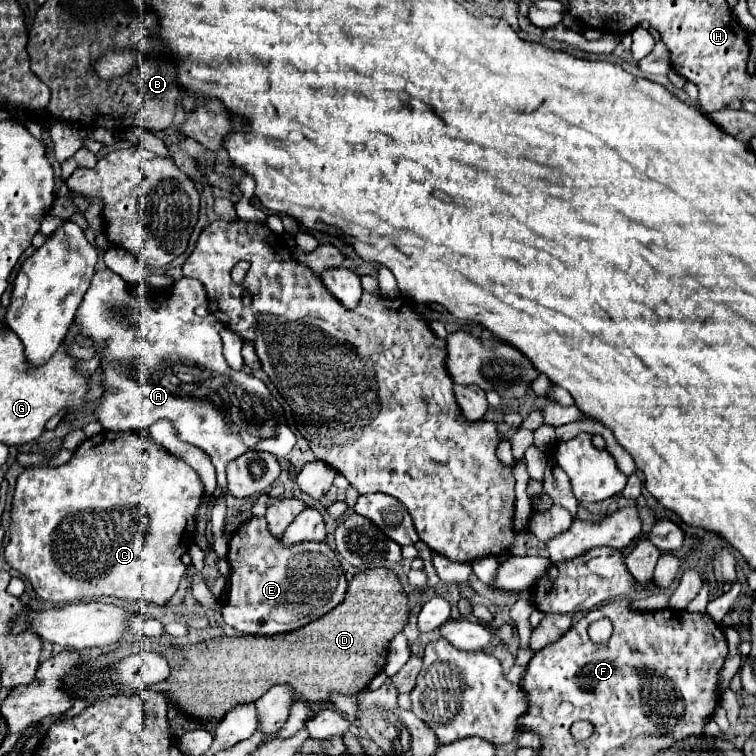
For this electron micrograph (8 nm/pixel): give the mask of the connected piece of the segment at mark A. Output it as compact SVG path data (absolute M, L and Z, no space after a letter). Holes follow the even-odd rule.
M104 269L96 271L76 313L76 321L80 323L82 335L100 343L106 341L102 367L108 391L96 409L104 429L138 429L144 433L154 421L170 419L182 441L210 455L222 488L220 499L211 510L213 549L218 557L223 557L228 552L224 536L226 463L250 449L286 457L296 437L268 387L260 379L244 371L232 371L226 365L220 341L224 325L216 317L196 317L194 307L202 303L208 303L206 289L190 277L178 279L170 295L154 307L130 295L120 275ZM140 317L150 323L150 331L138 331Z

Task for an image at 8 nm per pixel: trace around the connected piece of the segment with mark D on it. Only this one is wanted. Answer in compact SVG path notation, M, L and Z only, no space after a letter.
M392 569L360 571L348 583L344 601L338 607L334 607L332 613L326 613L324 617L316 619L310 625L304 625L302 629L280 633L274 637L250 637L250 635L226 637L222 635L210 641L202 641L198 645L178 645L178 657L166 657L170 665L170 677L162 681L160 689L172 691L176 687L180 689L180 683L184 683L182 687L186 691L178 695L168 695L168 699L176 701L182 711L186 711L188 715L204 723L222 719L236 705L256 701L258 697L262 697L262 693L266 693L276 683L294 685L298 695L308 703L328 701L330 691L352 695L356 691L366 689L370 681L384 669L386 659L388 659L390 639L406 627L408 617L410 617L408 595L404 593L402 583Z

